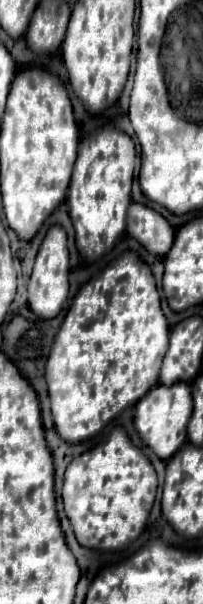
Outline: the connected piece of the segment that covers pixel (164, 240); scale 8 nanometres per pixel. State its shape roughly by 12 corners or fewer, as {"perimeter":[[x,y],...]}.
{"perimeter":[[141,203],[129,205],[127,233],[155,255],[175,237],[169,221]]}

